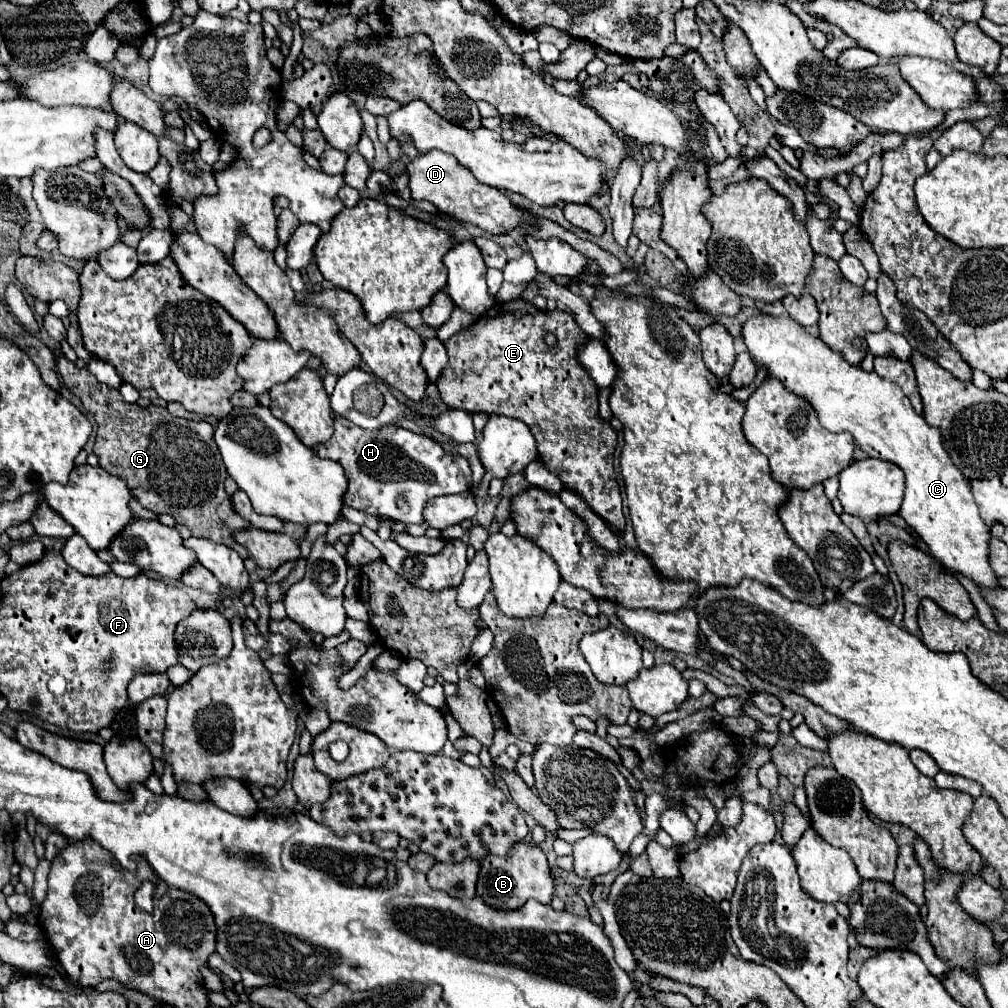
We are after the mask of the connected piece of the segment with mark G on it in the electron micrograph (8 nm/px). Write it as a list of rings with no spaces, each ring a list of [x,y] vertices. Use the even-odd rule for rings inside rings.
[[[63,354],[57,358],[57,368],[59,368],[59,374],[63,376],[65,388],[69,388],[75,396],[79,396],[83,406],[87,408],[87,412],[97,420],[99,430],[97,430],[95,454],[99,456],[99,466],[103,470],[107,470],[109,474],[113,474],[121,480],[125,480],[129,490],[139,498],[139,502],[145,508],[149,508],[153,512],[163,512],[163,514],[173,516],[175,522],[187,526],[193,536],[207,538],[207,540],[213,540],[213,542],[221,542],[221,544],[231,546],[235,550],[243,550],[231,538],[231,532],[241,530],[241,528],[249,528],[249,524],[237,512],[233,512],[231,498],[225,494],[223,482],[227,478],[227,472],[225,472],[225,466],[219,458],[217,446],[213,442],[215,428],[211,424],[199,422],[199,420],[175,418],[167,412],[167,408],[153,406],[153,404],[139,410],[137,404],[123,402],[119,390],[111,390],[107,384],[97,382],[95,376],[87,368],[77,368]],[[133,410],[139,410],[139,416],[129,416],[129,412],[133,412]]]

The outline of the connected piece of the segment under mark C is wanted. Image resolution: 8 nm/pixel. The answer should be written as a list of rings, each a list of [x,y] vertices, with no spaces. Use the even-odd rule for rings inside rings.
[[[775,316],[749,318],[743,326],[743,340],[757,364],[763,364],[789,390],[811,402],[811,406],[819,416],[819,422],[829,432],[849,432],[855,438],[857,446],[863,452],[867,452],[867,456],[893,462],[905,472],[907,488],[899,514],[909,526],[913,526],[913,530],[921,536],[921,540],[927,544],[929,552],[935,556],[939,564],[943,564],[953,574],[971,578],[979,588],[999,588],[997,574],[989,564],[991,528],[985,524],[985,520],[981,520],[977,502],[973,500],[969,488],[969,480],[965,480],[965,476],[961,476],[957,466],[949,460],[941,442],[941,432],[925,424],[925,420],[915,414],[909,398],[901,392],[899,386],[879,378],[875,372],[865,372],[863,368],[851,366],[849,362],[845,362],[841,354],[833,352],[825,342],[807,334],[793,318],[775,318]]]

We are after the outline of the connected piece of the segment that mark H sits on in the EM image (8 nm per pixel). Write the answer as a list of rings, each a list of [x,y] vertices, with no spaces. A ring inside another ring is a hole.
[[[337,414],[333,416],[333,424],[333,436],[327,442],[321,442],[315,450],[317,456],[335,460],[343,466],[349,482],[345,492],[345,504],[355,510],[371,516],[391,518],[397,522],[419,524],[423,520],[421,510],[429,498],[443,494],[461,494],[471,488],[471,468],[467,458],[445,452],[435,440],[429,440],[427,436],[409,432],[395,424],[369,432],[357,428],[351,420],[345,420],[345,416]],[[397,494],[405,496],[411,508],[407,514],[401,514],[397,510]]]

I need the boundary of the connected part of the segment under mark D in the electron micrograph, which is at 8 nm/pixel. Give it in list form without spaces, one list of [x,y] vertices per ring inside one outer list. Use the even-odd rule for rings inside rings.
[[[425,152],[419,154],[415,160],[411,160],[405,168],[405,174],[409,176],[409,188],[413,194],[413,200],[429,200],[437,206],[441,214],[453,216],[459,222],[471,222],[489,234],[505,234],[505,230],[515,228],[521,222],[529,222],[517,206],[513,206],[507,196],[497,190],[481,184],[469,168],[461,168],[453,156],[445,152]]]

